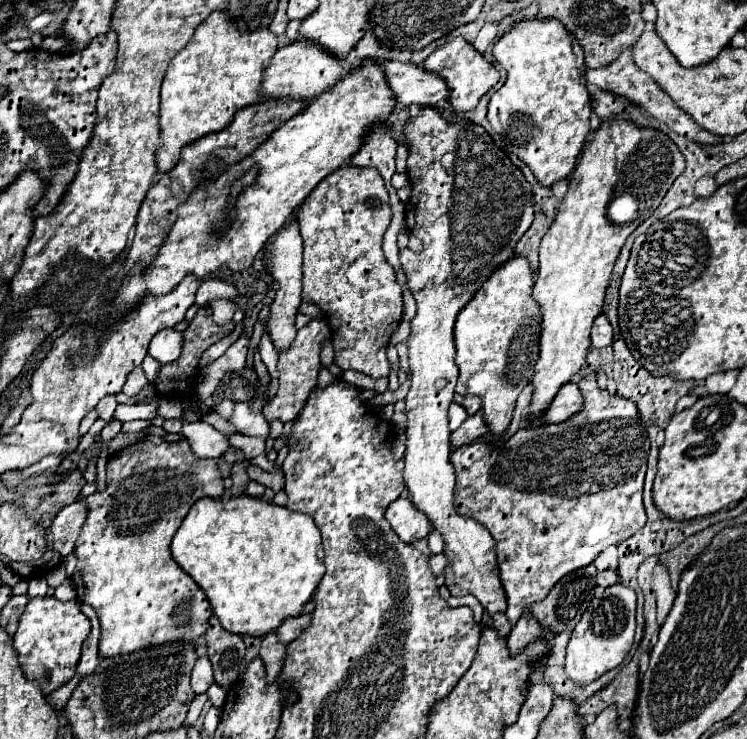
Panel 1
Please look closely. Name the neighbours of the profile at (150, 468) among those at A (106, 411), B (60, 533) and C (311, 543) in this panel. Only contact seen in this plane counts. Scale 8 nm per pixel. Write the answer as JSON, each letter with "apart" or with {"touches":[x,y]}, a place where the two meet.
{"A":"apart","B":{"touches":[83,524]},"C":{"touches":[178,564]}}

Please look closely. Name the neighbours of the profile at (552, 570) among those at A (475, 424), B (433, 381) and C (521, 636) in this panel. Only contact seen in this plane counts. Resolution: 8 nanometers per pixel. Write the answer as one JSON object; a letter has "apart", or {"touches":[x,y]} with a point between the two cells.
{"A":{"touches":[468,444]},"B":{"touches":[494,544]},"C":{"touches":[520,617]}}

